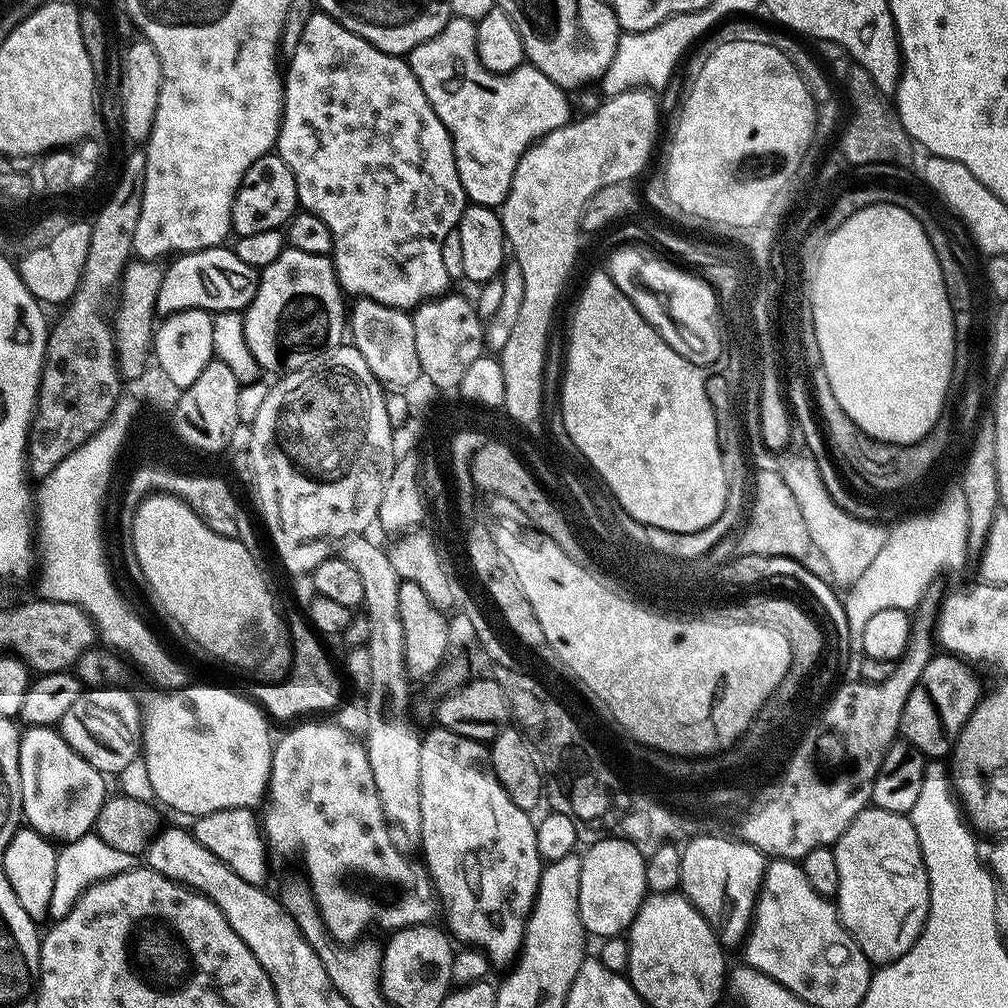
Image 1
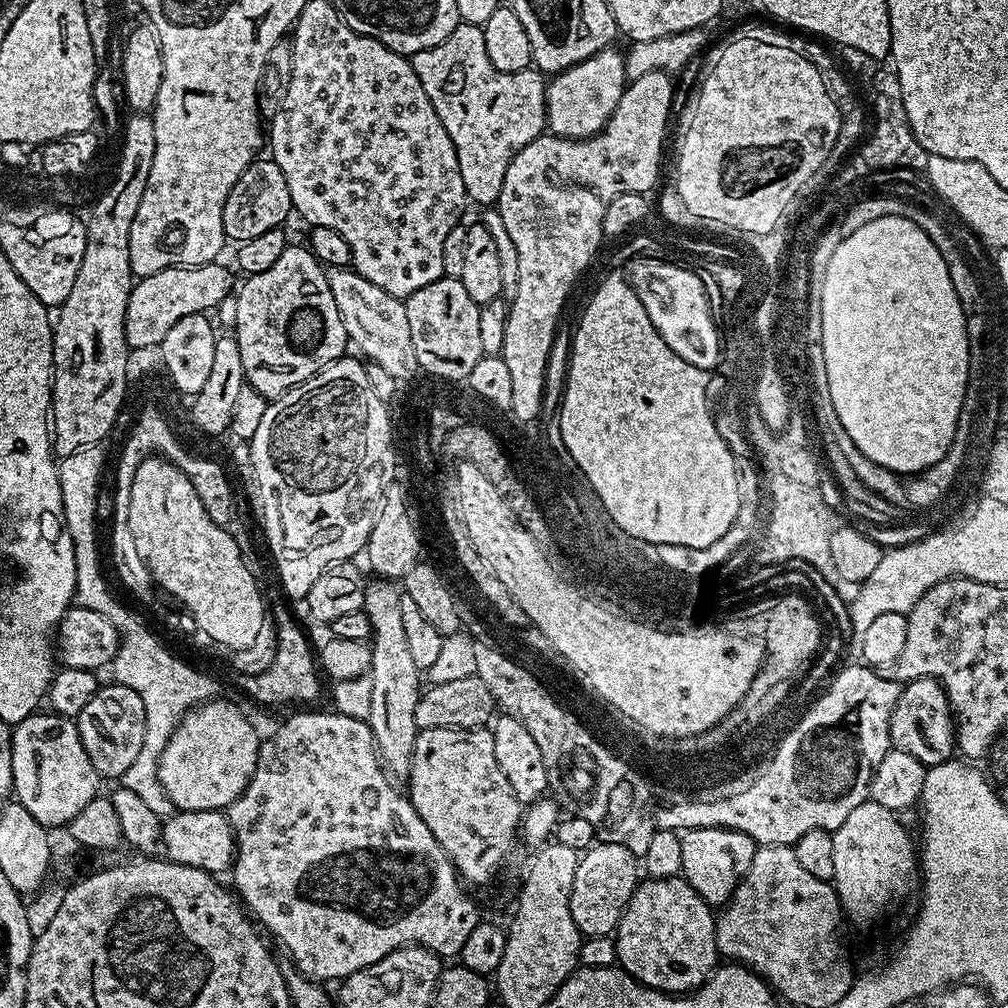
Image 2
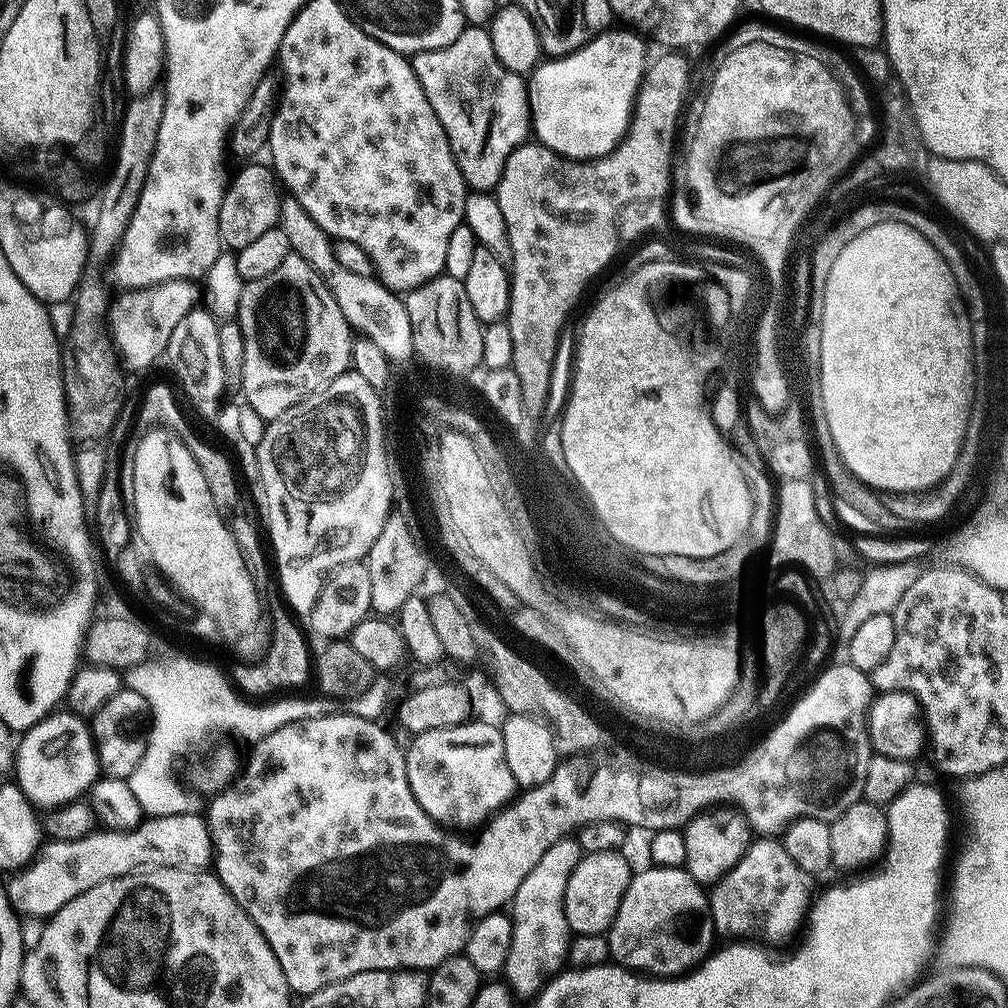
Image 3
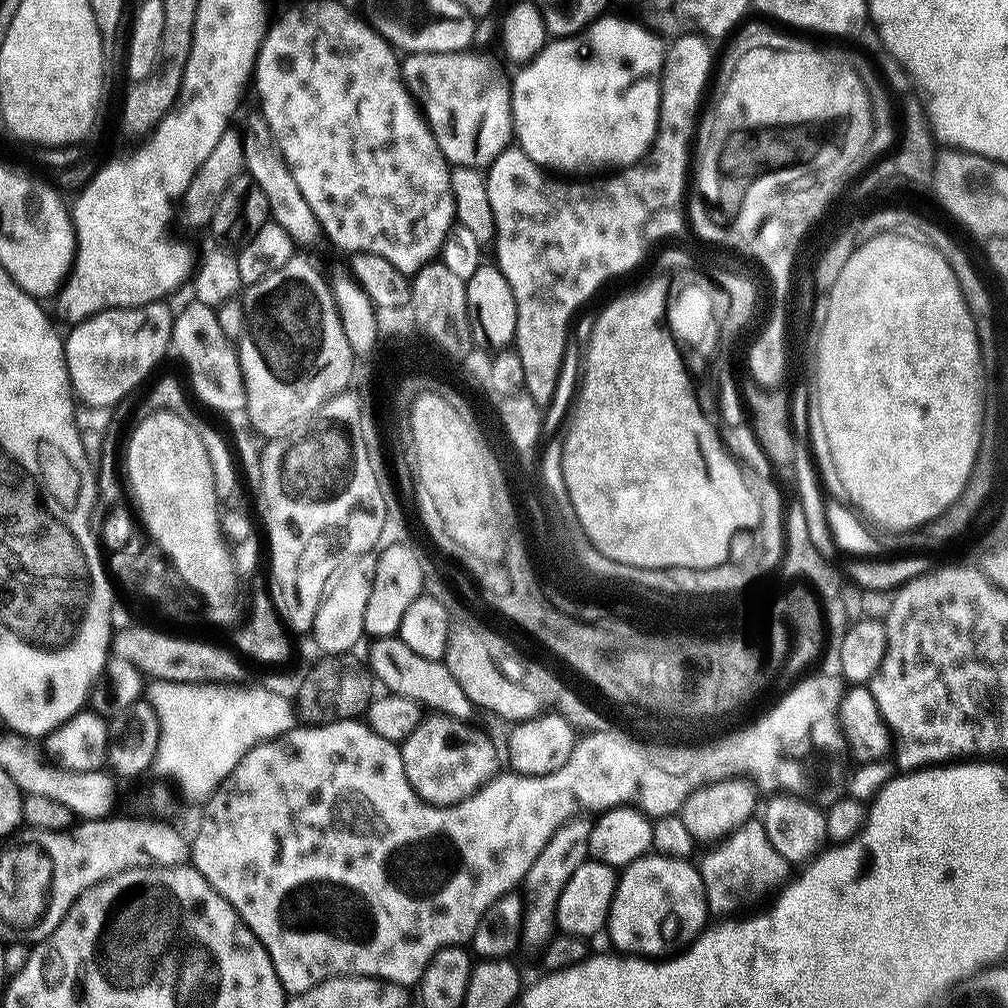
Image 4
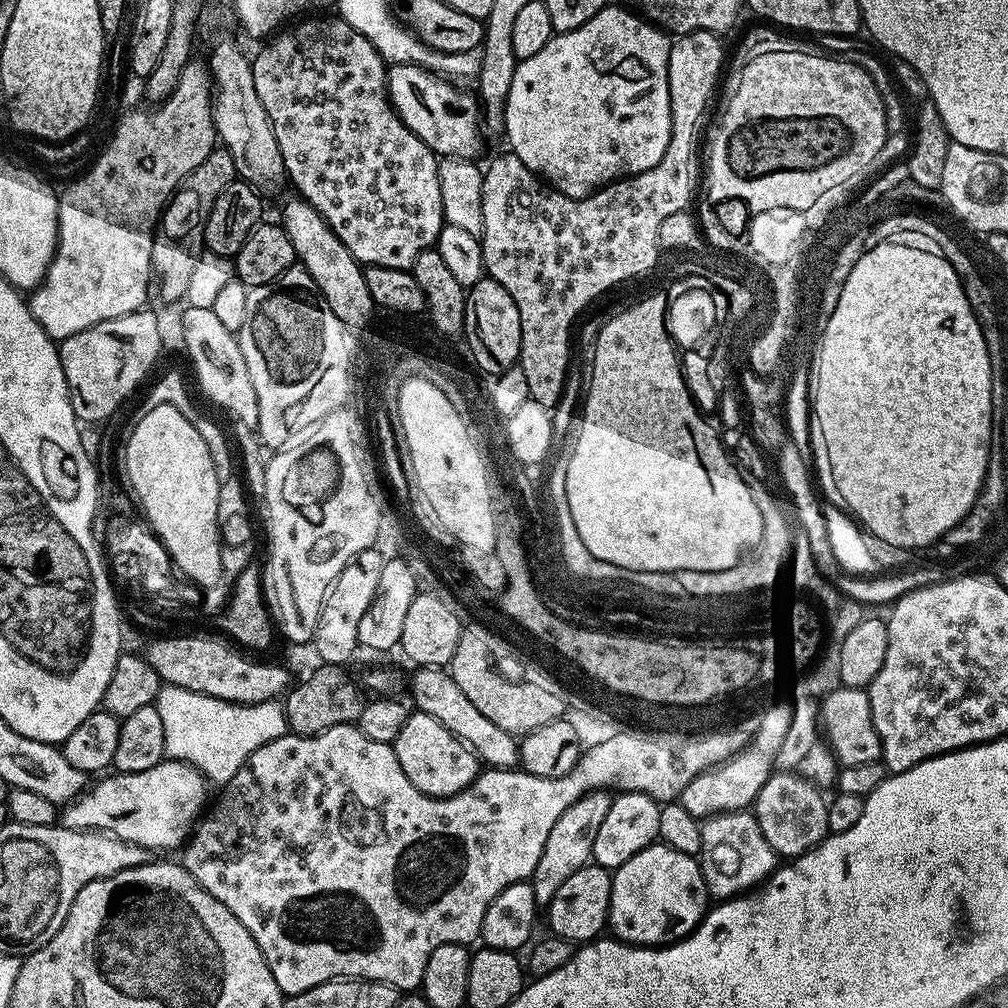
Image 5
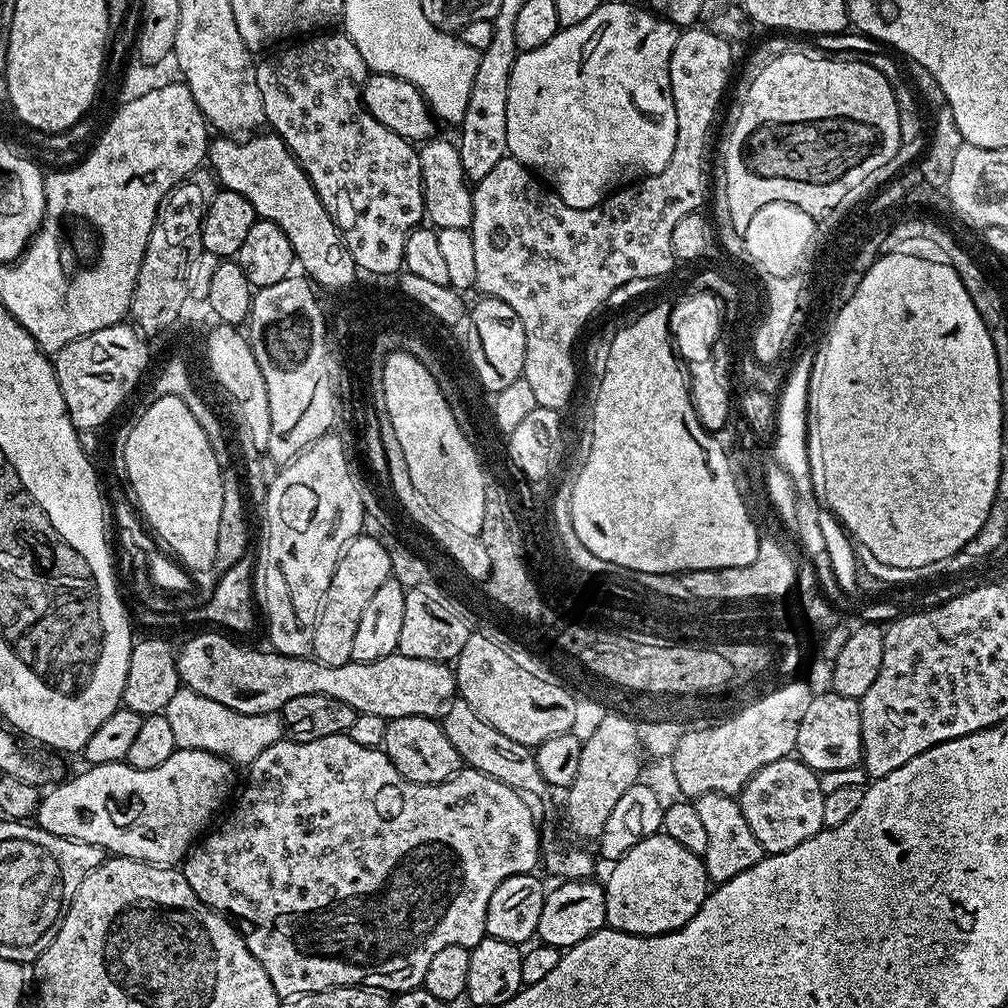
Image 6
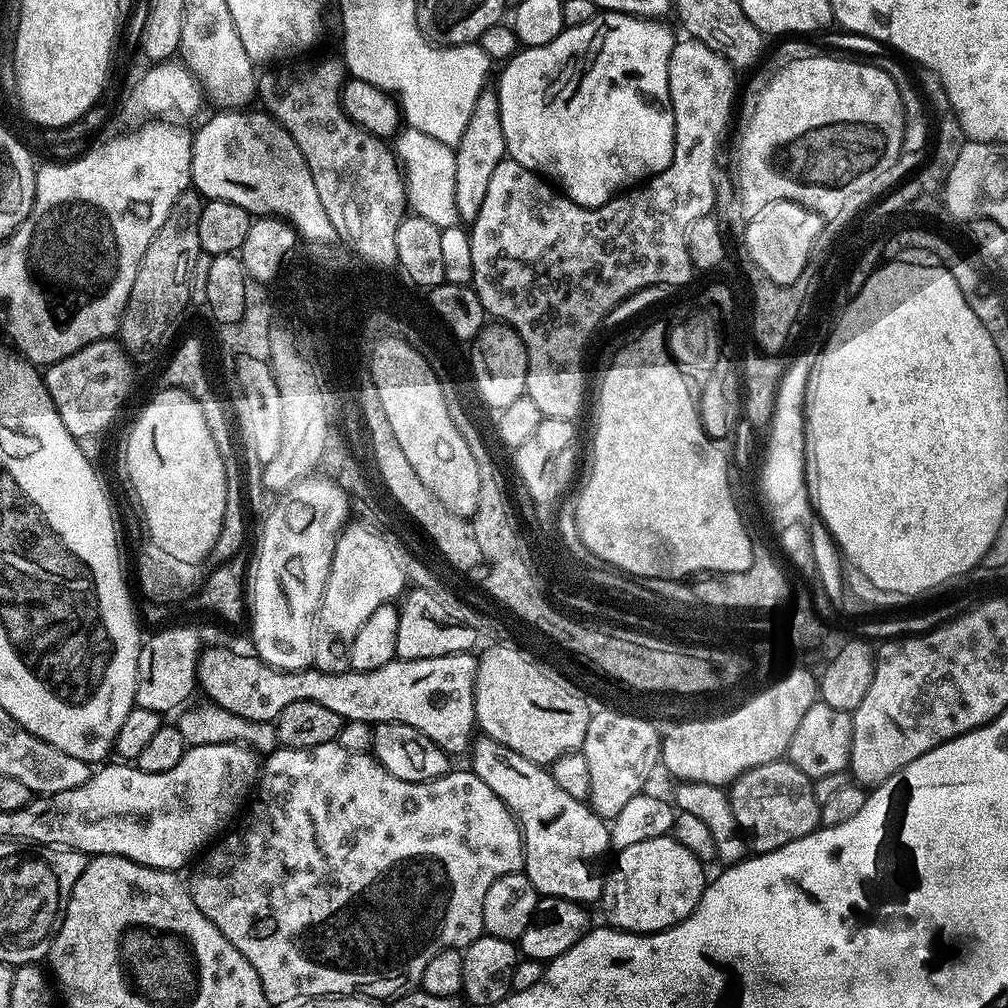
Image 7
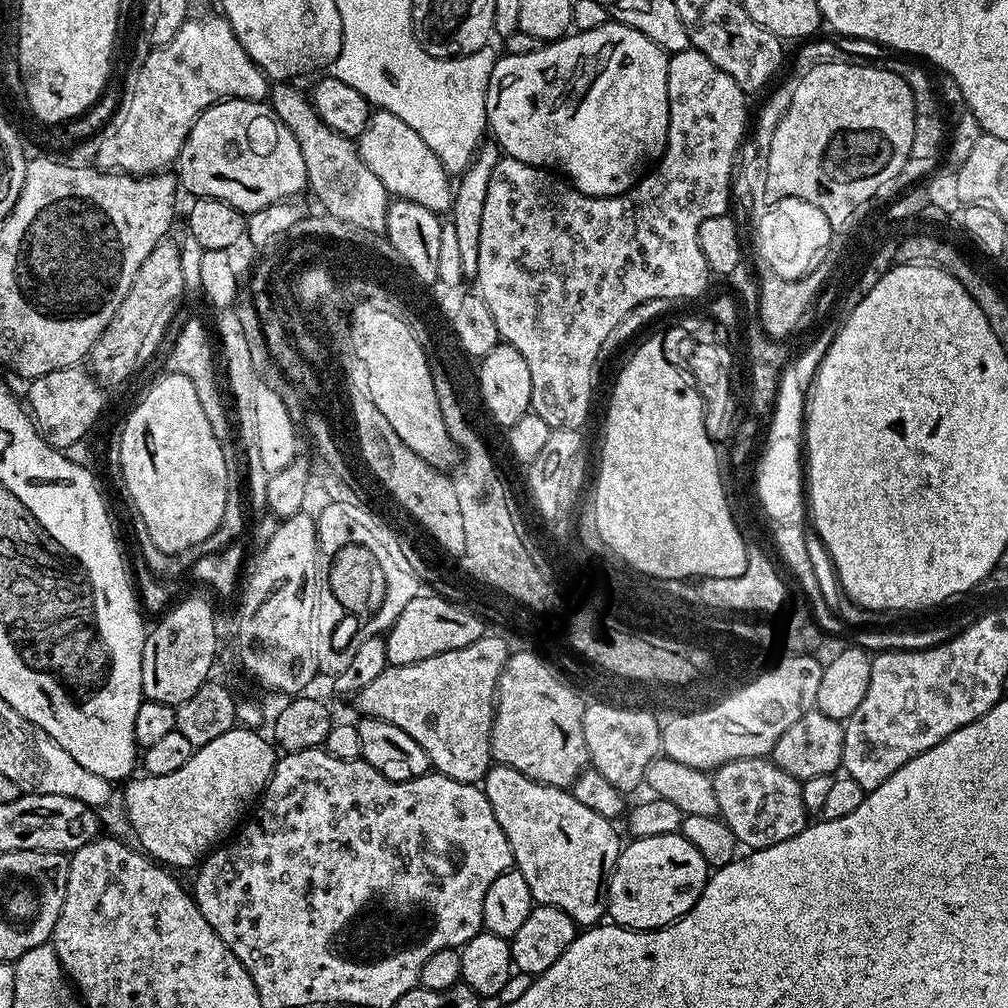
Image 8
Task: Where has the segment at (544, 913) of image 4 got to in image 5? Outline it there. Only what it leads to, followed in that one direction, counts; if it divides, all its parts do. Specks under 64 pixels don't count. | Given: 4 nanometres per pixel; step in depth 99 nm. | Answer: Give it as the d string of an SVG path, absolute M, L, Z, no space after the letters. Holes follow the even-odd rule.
M607 791L588 792L578 798L578 802L571 804L566 814L558 818L558 822L554 822L546 838L546 846L542 846L542 858L538 858L530 877L537 905L547 906L554 894L558 894L558 889L569 880L570 874L578 874L578 870L582 870L592 860L594 838L606 819L612 801L613 797Z

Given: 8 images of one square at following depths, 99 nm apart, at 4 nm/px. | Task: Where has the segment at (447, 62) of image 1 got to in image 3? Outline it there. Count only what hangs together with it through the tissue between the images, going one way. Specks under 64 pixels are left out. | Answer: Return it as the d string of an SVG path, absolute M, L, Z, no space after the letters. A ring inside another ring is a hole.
M484 26L465 27L464 33L454 38L450 46L417 52L411 57L411 62L422 90L426 90L426 98L430 98L430 106L434 106L434 114L438 114L438 122L442 122L442 130L446 130L450 150L464 176L465 185L478 192L495 189L510 154L530 136L525 77L521 73L506 70L506 66L496 60L492 39L488 36L488 28Z

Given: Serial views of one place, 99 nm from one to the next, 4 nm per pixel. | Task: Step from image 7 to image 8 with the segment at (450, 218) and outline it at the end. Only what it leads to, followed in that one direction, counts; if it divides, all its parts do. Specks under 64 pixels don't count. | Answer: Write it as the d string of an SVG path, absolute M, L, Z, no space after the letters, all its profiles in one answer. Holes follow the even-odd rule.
M383 110L373 111L368 120L366 130L358 138L360 157L374 174L386 186L389 197L418 202L418 206L426 206L432 212L444 214L451 209L453 181L450 174L442 166L438 154L422 142L415 130L410 130L402 118Z

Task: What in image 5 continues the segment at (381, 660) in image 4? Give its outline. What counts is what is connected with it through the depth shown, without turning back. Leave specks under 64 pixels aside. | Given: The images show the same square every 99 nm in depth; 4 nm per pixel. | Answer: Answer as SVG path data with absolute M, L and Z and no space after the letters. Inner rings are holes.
M417 667L412 676L412 700L411 703L417 709L430 718L438 718L450 734L454 734L463 744L467 744L476 754L476 759L487 765L488 768L502 768L512 770L520 762L520 746L517 737L510 735L502 726L494 726L490 718L486 718L480 711L470 703L470 698L462 694L458 682L448 675L447 671L439 668Z

